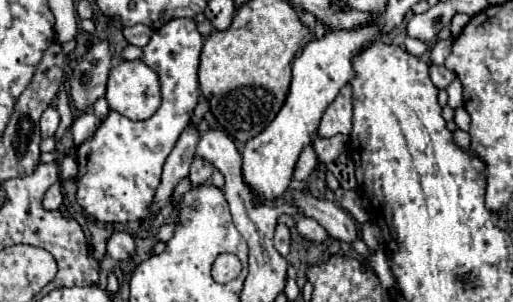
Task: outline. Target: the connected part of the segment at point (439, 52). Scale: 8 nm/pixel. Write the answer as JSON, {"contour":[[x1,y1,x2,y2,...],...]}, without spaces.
{"contour":[[447,38,447,40,439,40,433,48,431,48,431,62,433,64,443,64,447,54,451,52,451,46,453,46,453,38]]}

